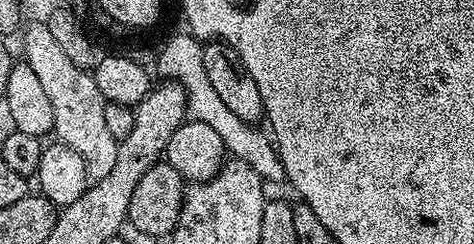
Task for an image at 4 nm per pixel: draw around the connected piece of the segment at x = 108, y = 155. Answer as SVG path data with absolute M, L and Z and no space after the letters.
M47 24L32 25L24 33L24 53L22 59L42 82L46 95L54 106L54 137L57 142L82 155L89 178L99 179L110 175L116 158L117 141L106 127L105 99L98 91L91 72L80 69L58 47L54 35L50 35Z

